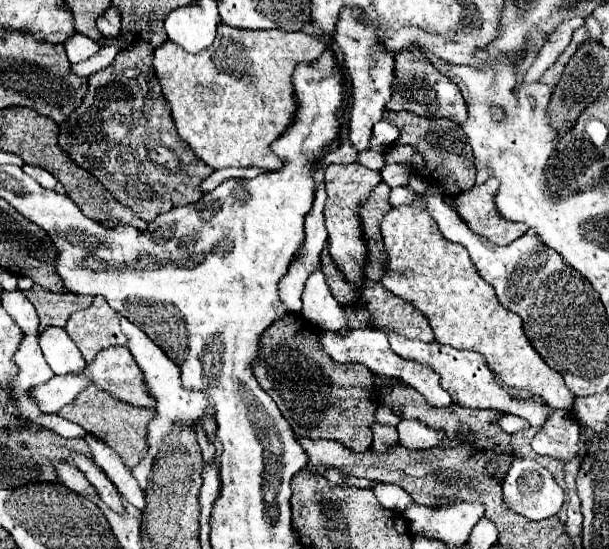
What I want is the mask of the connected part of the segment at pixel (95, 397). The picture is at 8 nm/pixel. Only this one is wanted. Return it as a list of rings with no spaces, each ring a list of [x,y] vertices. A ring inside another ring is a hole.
[[[87,386],[83,392],[77,394],[77,398],[71,404],[61,408],[57,414],[65,420],[71,420],[71,422],[83,426],[89,434],[93,434],[95,438],[109,444],[121,456],[125,466],[129,466],[129,468],[137,466],[143,460],[143,456],[147,454],[147,448],[149,448],[147,446],[147,424],[155,416],[155,412],[151,408],[131,406],[131,404],[121,402],[119,398],[107,394],[99,386]]]

